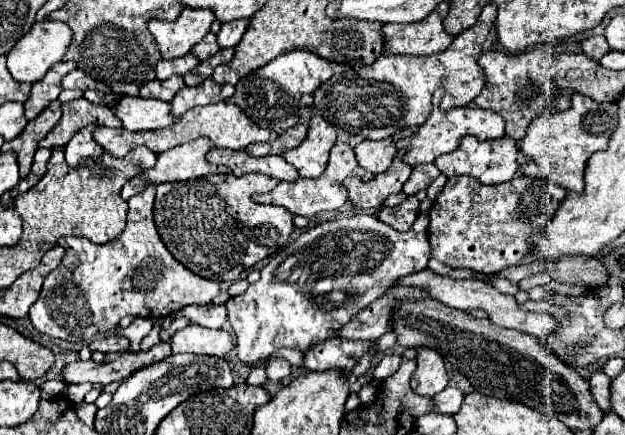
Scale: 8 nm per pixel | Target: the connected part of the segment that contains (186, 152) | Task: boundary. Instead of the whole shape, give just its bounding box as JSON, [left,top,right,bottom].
[122,137,228,201]

